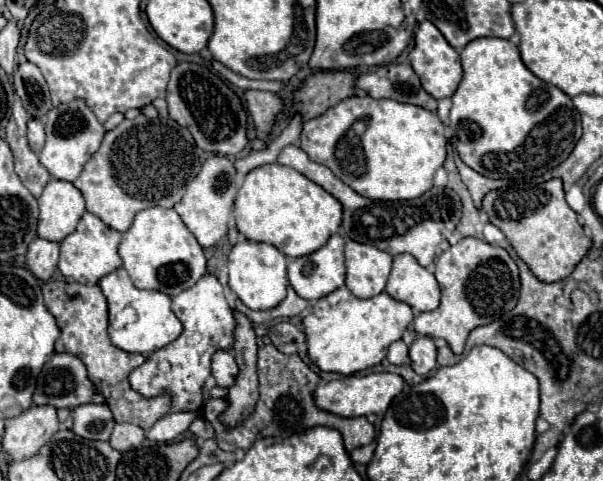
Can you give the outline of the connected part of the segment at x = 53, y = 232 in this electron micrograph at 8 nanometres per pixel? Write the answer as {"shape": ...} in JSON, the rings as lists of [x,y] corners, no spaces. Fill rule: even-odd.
{"shape":[[[51,179],[39,197],[39,209],[41,209],[41,213],[39,213],[37,235],[43,239],[49,239],[49,241],[61,241],[69,233],[75,231],[77,221],[85,213],[85,197],[79,193],[79,189],[73,183]]]}

